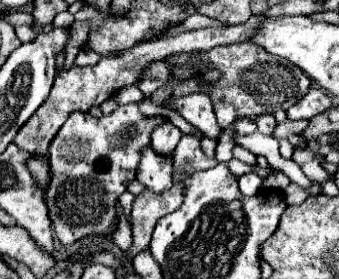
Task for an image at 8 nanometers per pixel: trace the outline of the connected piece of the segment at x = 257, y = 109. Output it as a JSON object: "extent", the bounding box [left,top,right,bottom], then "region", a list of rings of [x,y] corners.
{"extent":[202,44,312,128],"region":[[[256,44],[218,46],[202,52],[202,60],[210,62],[212,68],[224,74],[214,82],[214,90],[210,92],[220,128],[228,128],[242,116],[260,116],[274,114],[276,110],[288,110],[308,94],[312,84],[310,76],[304,76],[304,72],[300,72],[296,64],[280,60],[270,52],[264,52],[264,48],[256,48]]]}

